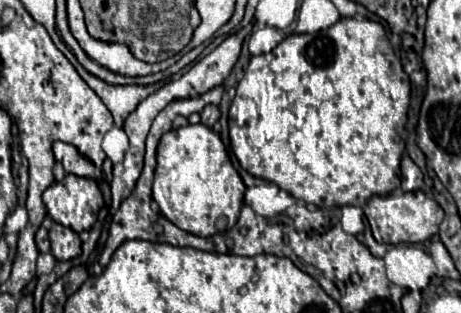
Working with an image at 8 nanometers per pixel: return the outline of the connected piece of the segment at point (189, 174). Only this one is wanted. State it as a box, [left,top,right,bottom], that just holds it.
[153,124,245,236]

